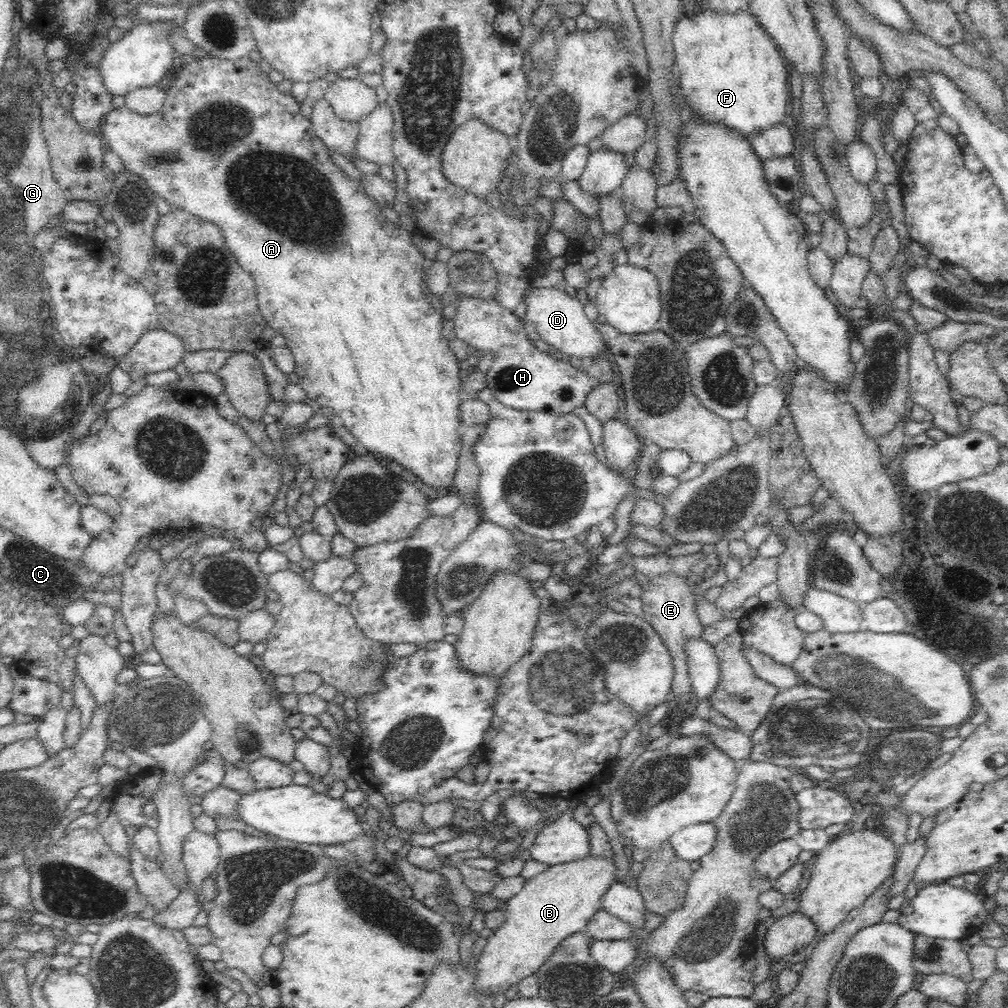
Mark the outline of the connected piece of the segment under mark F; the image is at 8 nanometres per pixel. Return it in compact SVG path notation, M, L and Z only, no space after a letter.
M705 9L698 16L681 16L672 35L675 66L680 75L683 101L692 107L698 119L724 125L747 138L775 124L782 123L787 112L788 72L773 38L749 12L720 13Z

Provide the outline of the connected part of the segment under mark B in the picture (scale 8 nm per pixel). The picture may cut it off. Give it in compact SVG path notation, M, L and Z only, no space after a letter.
M612 854L610 858L594 858L592 855L586 856L584 860L572 860L572 862L566 862L564 864L554 864L554 866L548 865L548 870L544 870L542 874L538 874L538 876L534 876L534 878L525 879L525 883L523 884L522 889L514 895L512 898L510 898L507 901L507 909L506 911L506 918L505 921L502 923L502 926L500 928L497 928L494 931L494 934L489 936L487 938L487 943L485 944L485 947L483 948L480 958L478 958L478 962L476 965L476 974L475 974L475 987L477 990L479 990L482 994L484 992L487 992L489 996L498 996L498 994L504 994L510 986L518 986L524 978L528 978L528 976L536 975L543 965L546 965L548 963L548 959L551 957L551 954L553 953L553 950L566 938L569 936L572 936L574 933L584 931L584 928L587 926L587 922L598 912L601 908L601 902L600 899L602 896L605 895L606 889L617 879L617 877L614 875L614 872L616 870L616 865L614 864L614 861L617 859L617 857L614 857L615 855Z

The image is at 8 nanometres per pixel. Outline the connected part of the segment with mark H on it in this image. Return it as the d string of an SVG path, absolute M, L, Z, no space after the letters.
M458 294L453 303L457 306L457 313L452 319L456 337L464 341L466 346L480 350L480 354L492 354L493 363L485 374L485 387L492 391L500 404L519 411L546 412L554 416L570 413L574 408L584 406L586 397L595 384L587 371L580 371L573 362L562 362L549 353L538 350L534 342L528 338L524 323L515 313L506 310L496 300L482 300L477 296Z

